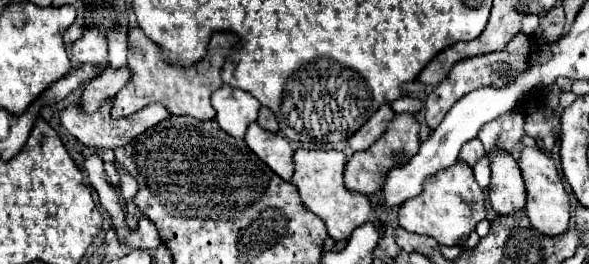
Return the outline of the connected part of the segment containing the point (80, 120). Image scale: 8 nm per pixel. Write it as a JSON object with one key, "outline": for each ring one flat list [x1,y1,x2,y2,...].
{"outline":[[110,99,104,101,100,105,98,111,94,113,84,113,82,107,78,103,72,103,68,107,64,107,60,111,60,123,80,141,84,143,86,147,96,147,96,149,116,149,116,147,122,147,122,145,128,145,132,139,136,139,140,133,144,133,146,129,154,127,156,123,160,123,162,119,170,117,170,113,162,107,162,105,148,105,144,107,142,111,134,113,132,117,126,117,126,119,112,119,110,117]]}

